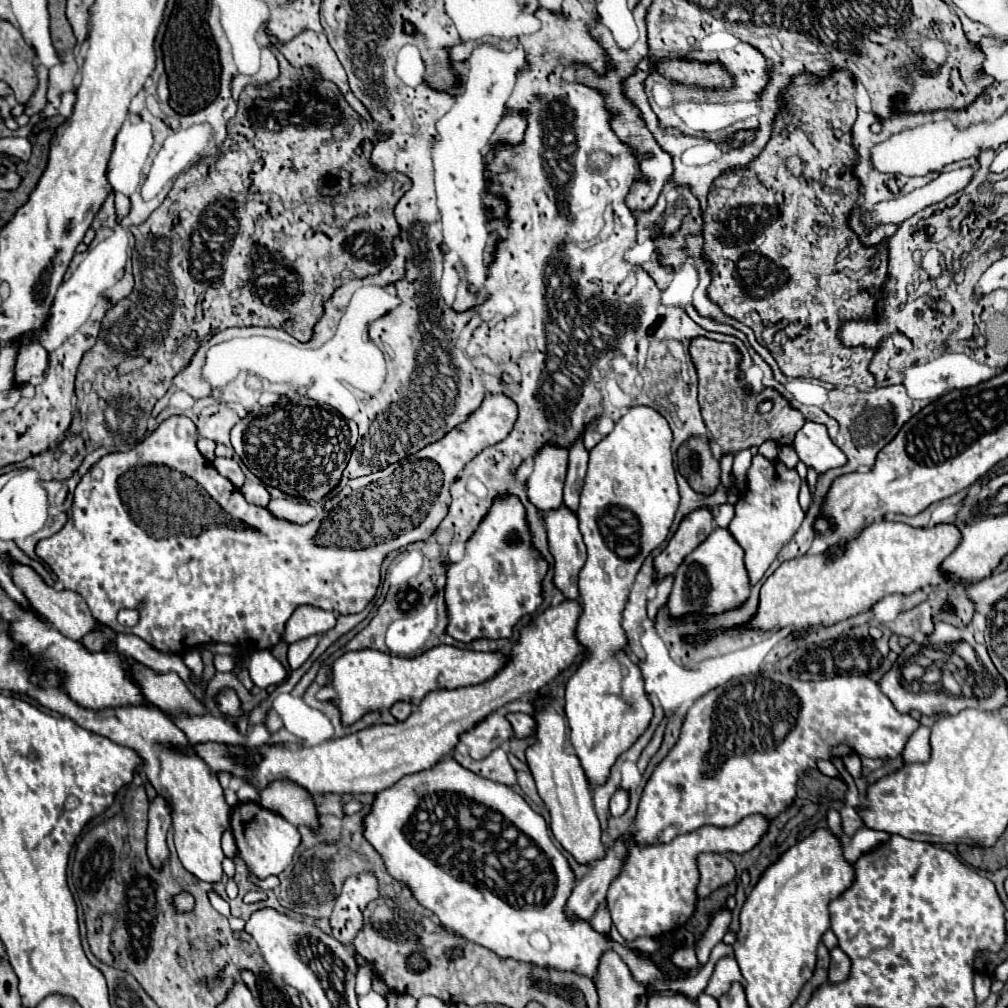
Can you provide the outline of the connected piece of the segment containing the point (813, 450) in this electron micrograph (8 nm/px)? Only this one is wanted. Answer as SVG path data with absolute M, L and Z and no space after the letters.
M805 422L805 426L797 432L793 448L801 462L813 468L817 474L825 474L831 468L847 464L847 456L831 442L823 424Z

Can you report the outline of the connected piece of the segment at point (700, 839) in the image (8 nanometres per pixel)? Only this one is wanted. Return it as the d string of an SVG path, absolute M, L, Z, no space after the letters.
M761 814L749 816L731 828L703 826L691 834L677 836L669 844L647 844L639 846L631 836L627 842L627 856L623 860L621 872L611 882L607 890L607 904L613 916L613 924L625 940L635 940L641 936L659 936L673 928L685 926L685 922L695 912L697 904L697 856L701 852L749 852L759 844L769 828L769 820Z

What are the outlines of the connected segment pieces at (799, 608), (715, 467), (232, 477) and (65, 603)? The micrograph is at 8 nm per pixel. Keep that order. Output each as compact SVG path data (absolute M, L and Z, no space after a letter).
M875 522L837 552L830 552L829 546L816 538L805 555L783 562L765 580L753 626L761 626L761 630L793 626L795 634L801 636L811 628L831 626L861 614L883 596L911 594L927 584L947 582L939 566L959 540L961 534L953 524L913 528L901 522Z
M689 438L677 450L679 472L689 486L703 496L709 496L719 486L719 462L713 458L711 446L701 438Z
M215 458L213 466L215 466L215 470L217 470L221 476L225 476L233 486L237 486L237 488L243 486L245 474L243 474L243 470L239 468L239 464L237 464L235 460L231 460L231 458Z
M17 566L17 570L13 570L11 578L13 578L13 582L15 582L17 586L23 588L23 592L25 592L25 596L29 598L31 606L33 606L37 612L41 612L63 636L67 636L67 638L71 638L71 640L75 640L75 642L81 642L83 636L87 636L91 630L97 630L97 628L99 628L99 622L91 616L87 602L85 602L79 594L73 594L73 592L69 592L69 590L57 592L57 590L49 588L49 586L35 574L35 570L31 570L29 566Z

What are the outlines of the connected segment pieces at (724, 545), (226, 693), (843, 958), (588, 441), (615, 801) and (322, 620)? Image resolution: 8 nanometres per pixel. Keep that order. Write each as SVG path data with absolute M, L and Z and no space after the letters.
M717 528L677 568L667 610L669 610L669 618L723 614L727 610L739 608L747 598L749 598L749 578L743 564L741 546L733 542L729 530Z
M223 690L219 696L217 696L217 706L219 706L219 712L223 714L229 714L229 716L241 716L241 704L239 704L239 698L233 690Z
M837 946L831 950L831 968L829 968L829 982L839 984L849 978L851 972L851 960L849 956Z
M595 420L595 422L587 428L587 434L585 434L585 438L583 438L583 446L585 446L587 452L589 452L591 448L595 448L595 446L599 444L599 440L601 440L601 436L597 434L597 424L599 424L599 420Z
M619 788L615 792L615 796L611 798L611 816L617 818L617 816L625 814L627 808L629 808L629 792L625 788Z
M299 606L285 624L283 640L291 644L313 634L325 634L325 630L331 630L335 626L335 618L337 616L333 612L315 606Z

